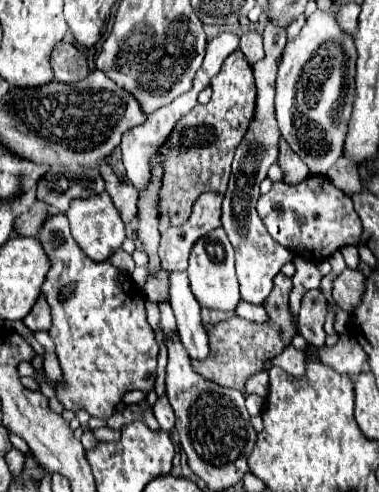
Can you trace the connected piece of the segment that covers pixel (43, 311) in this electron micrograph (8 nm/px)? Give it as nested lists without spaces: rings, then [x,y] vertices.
[[[44,295],[38,297],[36,305],[32,307],[32,311],[24,317],[24,325],[36,333],[36,331],[48,331],[50,329],[50,307],[44,299]]]

